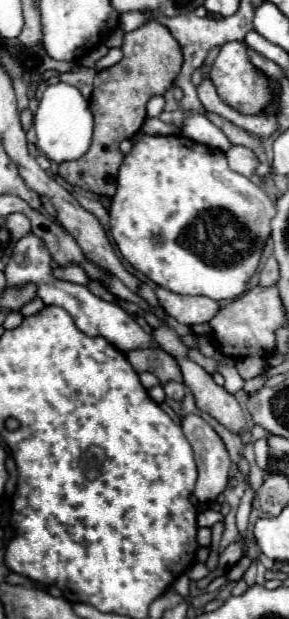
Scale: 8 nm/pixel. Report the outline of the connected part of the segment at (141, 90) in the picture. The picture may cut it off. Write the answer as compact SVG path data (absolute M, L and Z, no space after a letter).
M149 20L141 28L127 32L121 50L125 54L123 60L111 68L97 72L93 80L93 94L89 100L89 108L95 118L95 132L87 154L79 160L59 164L59 174L69 184L77 184L85 190L103 196L115 194L117 172L123 162L119 144L141 130L147 118L145 106L149 98L157 94L165 94L173 86L183 64L179 42L173 38L169 28L165 28L157 20Z

